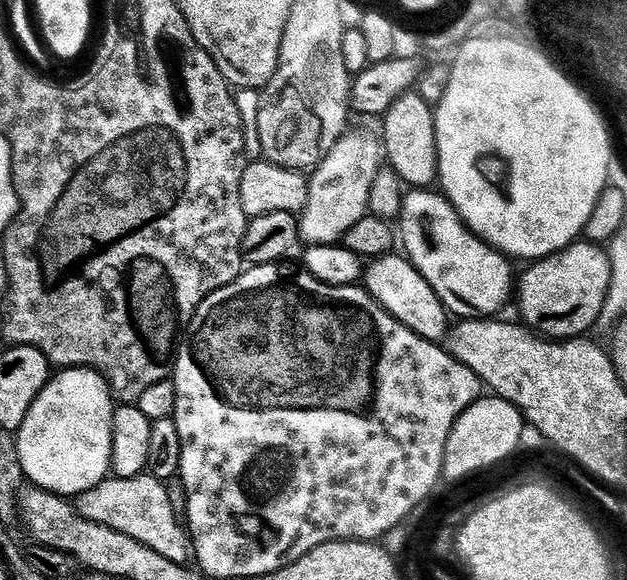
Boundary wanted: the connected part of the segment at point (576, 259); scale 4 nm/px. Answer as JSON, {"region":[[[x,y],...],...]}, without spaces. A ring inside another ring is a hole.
{"region":[[[576,242],[534,261],[528,268],[531,269],[517,280],[519,312],[526,327],[552,342],[582,337],[596,327],[610,289],[611,274],[610,259],[600,245]]]}

